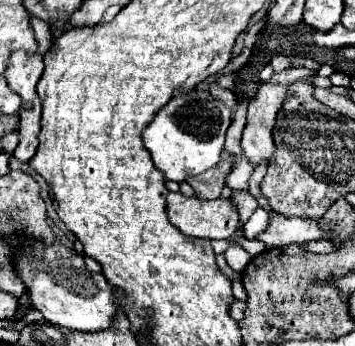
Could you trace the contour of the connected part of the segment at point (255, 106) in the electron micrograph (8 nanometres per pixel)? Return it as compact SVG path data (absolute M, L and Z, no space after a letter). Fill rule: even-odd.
M303 66L283 70L281 74L273 74L269 82L265 82L265 84L259 86L257 96L249 102L249 106L247 106L247 124L245 124L245 130L243 130L241 148L243 148L243 154L249 158L249 162L251 162L253 168L257 168L263 160L271 162L271 158L275 154L275 142L273 142L273 134L271 132L273 132L273 126L275 126L277 112L281 110L281 102L285 102L285 94L287 94L289 86L293 82L297 82L299 78L309 76L309 74L313 74L313 70L303 68Z

